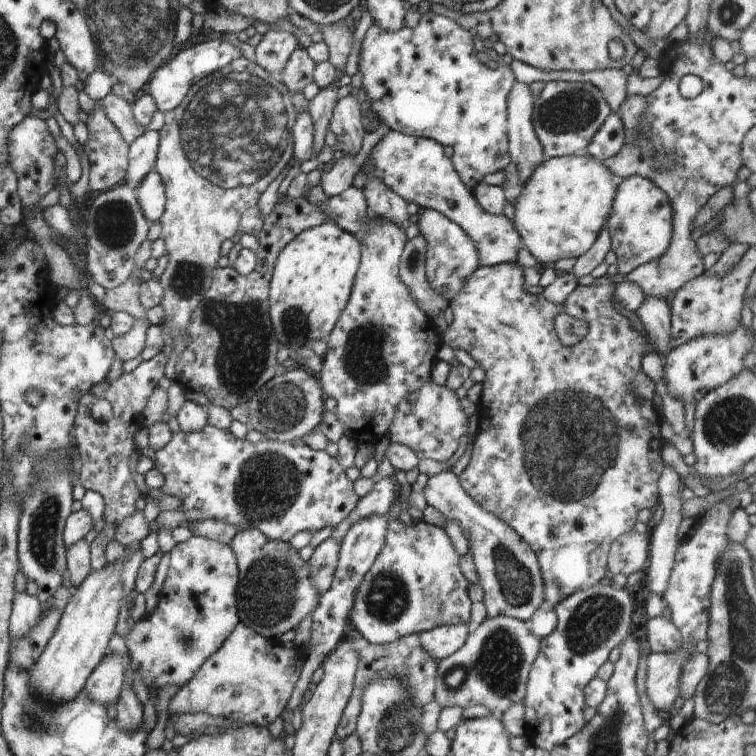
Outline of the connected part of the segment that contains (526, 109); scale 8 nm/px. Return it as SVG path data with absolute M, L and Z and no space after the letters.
M516 80L507 96L507 151L517 164L522 187L542 162L543 148L531 121L533 102L529 85Z

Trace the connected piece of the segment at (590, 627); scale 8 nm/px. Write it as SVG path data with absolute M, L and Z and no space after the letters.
M609 580L592 585L584 590L577 590L563 598L552 608L557 616L557 625L554 632L540 641L540 652L532 663L524 704L524 718L532 724L536 740L529 740L534 747L544 748L550 752L554 747L566 742L576 734L585 724L584 710L586 685L597 676L598 669L608 661L608 655L613 648L620 646L629 636L634 624L632 623L633 601L625 587L619 588Z

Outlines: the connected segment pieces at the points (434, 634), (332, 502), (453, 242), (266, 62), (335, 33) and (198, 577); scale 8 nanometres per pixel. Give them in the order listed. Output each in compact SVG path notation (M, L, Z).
M460 623L457 625L442 625L418 635L422 648L434 659L448 658L464 644L473 626Z
M206 423L202 430L198 432L188 433L177 431L173 433L171 439L161 448L156 450L155 468L164 476L164 485L159 489L165 495L172 495L181 500L182 512L184 512L184 525L205 521L208 519L216 519L226 521L231 525L237 526L239 529L258 529L266 538L270 540L284 541L285 543L301 530L309 530L313 534L321 528L335 528L344 518L355 509L359 496L353 487L353 482L346 476L345 470L340 466L336 457L332 457L327 451L315 451L302 442L298 441L284 442L278 439L261 439L256 443L248 441L248 439L237 439L230 429L220 430Z
M420 209L417 224L426 243L425 276L430 286L450 302L479 267L478 251L466 232L437 210Z
M269 28L262 30L263 38L255 46L254 62L260 68L279 78L288 57L299 47L297 38L293 33L287 31L276 31Z
M350 21L340 22L333 25L317 25L312 30L321 31L324 42L329 50L329 61L337 70L337 80L344 74L346 61L352 48L354 26Z
M190 537L176 543L170 551L170 563L167 577L159 590L160 599L152 614L143 616L139 621L131 622L130 632L124 639L131 655L130 666L134 677L141 678L151 693L158 694L168 684L184 686L197 670L210 658L239 623L236 604L236 587L239 568L230 545L209 538Z

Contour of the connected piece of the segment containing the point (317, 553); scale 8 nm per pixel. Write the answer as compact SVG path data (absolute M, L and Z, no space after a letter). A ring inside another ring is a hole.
M332 538L321 542L307 561L310 567L310 580L320 595L323 595L331 585L339 555L340 543Z

